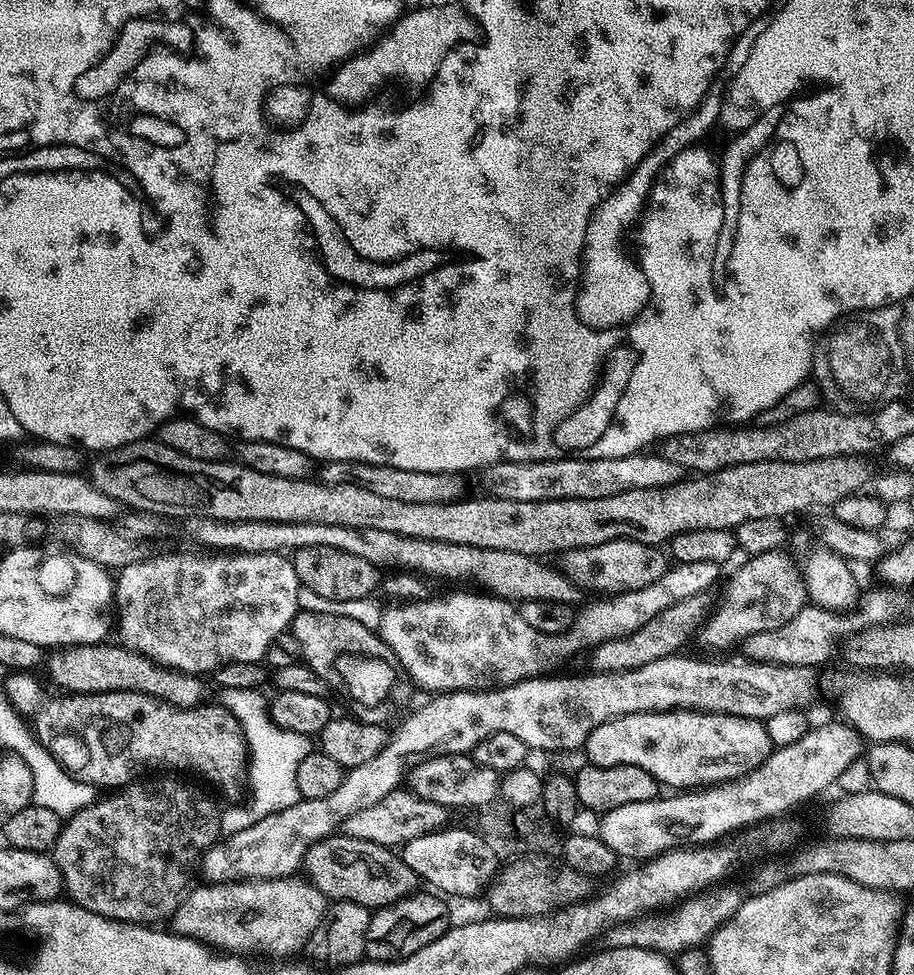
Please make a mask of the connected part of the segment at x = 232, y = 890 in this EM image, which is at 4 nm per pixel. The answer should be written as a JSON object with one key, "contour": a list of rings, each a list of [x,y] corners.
{"contour":[[[293,874],[291,876],[278,876],[270,880],[231,880],[228,884],[213,884],[211,882],[204,882],[204,885],[193,887],[188,893],[188,897],[184,899],[182,906],[178,908],[175,916],[170,922],[171,931],[178,936],[189,936],[191,940],[199,940],[201,944],[208,945],[213,950],[225,950],[230,954],[249,954],[248,952],[266,952],[272,956],[270,958],[288,958],[291,952],[296,952],[307,945],[308,940],[314,934],[317,926],[323,922],[326,911],[326,897],[317,888],[316,884],[311,879],[303,878],[299,880],[299,875]]]}

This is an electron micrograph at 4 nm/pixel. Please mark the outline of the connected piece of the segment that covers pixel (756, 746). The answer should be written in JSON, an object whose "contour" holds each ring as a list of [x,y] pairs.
{"contour":[[[673,710],[671,712],[639,712],[638,714],[626,714],[619,716],[613,720],[608,720],[602,726],[595,728],[588,736],[588,741],[582,746],[582,752],[585,752],[587,763],[597,764],[605,768],[606,766],[642,766],[642,770],[646,770],[646,774],[650,774],[656,779],[657,785],[664,786],[669,784],[672,790],[695,790],[701,786],[709,784],[720,784],[724,780],[733,780],[739,776],[746,775],[750,770],[754,770],[758,766],[762,766],[762,762],[766,762],[766,758],[771,754],[774,745],[770,742],[770,734],[766,734],[763,723],[750,718],[742,718],[741,716],[731,716],[730,714],[718,714],[717,712],[693,712],[691,710]]]}

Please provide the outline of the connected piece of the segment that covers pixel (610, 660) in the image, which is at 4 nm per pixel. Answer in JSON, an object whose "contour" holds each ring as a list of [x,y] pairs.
{"contour":[[[701,594],[675,602],[669,609],[656,614],[640,629],[595,645],[590,652],[590,657],[592,656],[591,671],[596,674],[605,674],[638,670],[638,666],[647,666],[650,662],[658,662],[658,658],[677,655],[683,649],[680,647],[691,636],[693,639],[697,630],[703,625],[710,611],[710,600],[708,604],[707,598],[707,595]]]}

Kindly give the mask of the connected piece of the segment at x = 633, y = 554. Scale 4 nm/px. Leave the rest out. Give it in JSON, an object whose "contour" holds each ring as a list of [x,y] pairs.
{"contour":[[[615,540],[602,542],[602,546],[566,550],[559,553],[559,560],[559,571],[563,572],[577,588],[608,592],[604,594],[642,590],[651,583],[657,582],[658,578],[662,578],[670,569],[670,560],[663,547],[633,540]]]}

